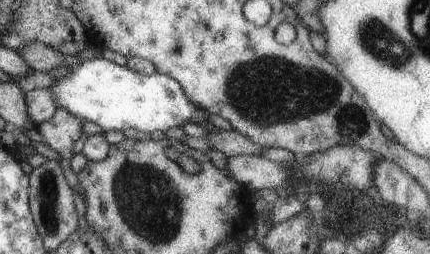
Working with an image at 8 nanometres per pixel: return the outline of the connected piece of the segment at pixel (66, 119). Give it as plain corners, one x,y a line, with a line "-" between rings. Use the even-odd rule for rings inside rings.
58,108
49,120
36,125
36,131
41,135
42,143
46,143
59,157
59,166
66,178
70,189
78,192
83,199
83,192
76,174
69,166
70,158
74,153
73,142
80,137
84,121
65,109

